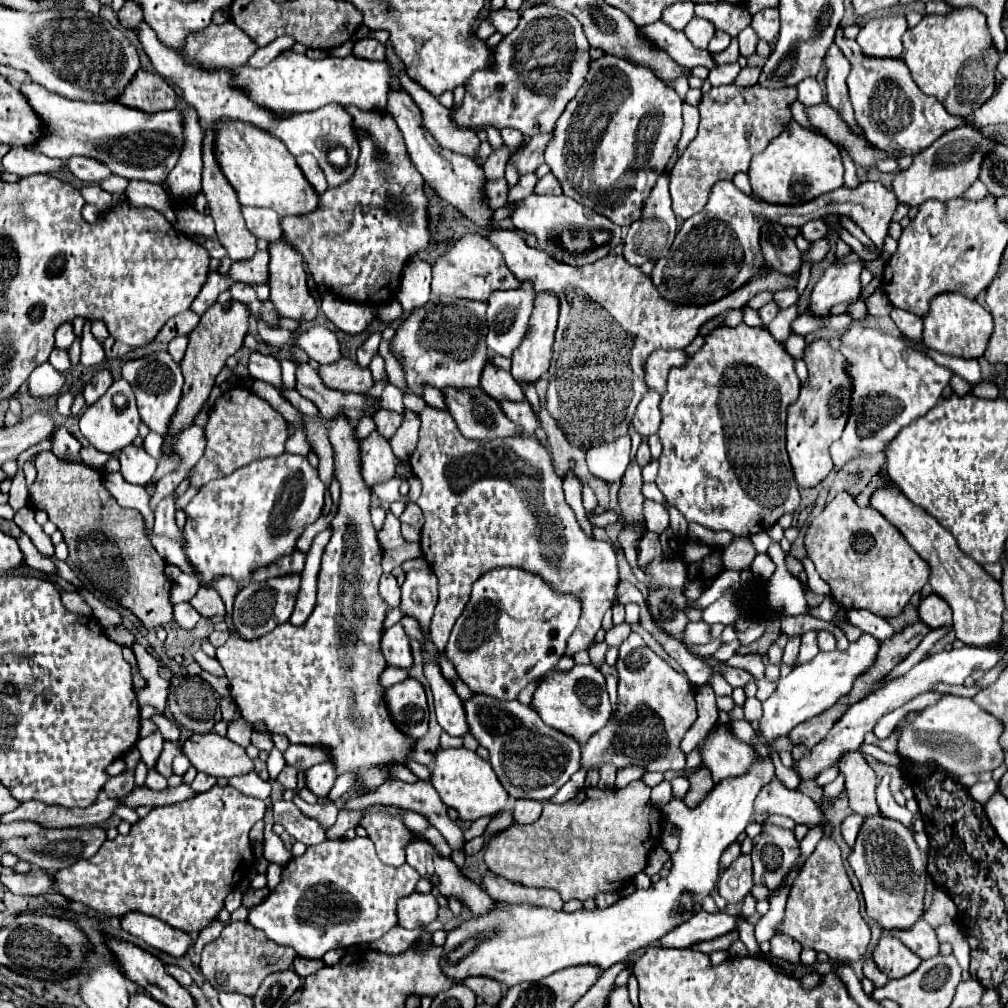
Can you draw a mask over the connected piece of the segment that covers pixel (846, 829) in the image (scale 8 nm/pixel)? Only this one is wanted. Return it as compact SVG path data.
M852 814L852 816L848 816L848 818L844 820L844 824L842 824L842 836L844 836L844 840L846 840L846 844L848 844L850 848L854 848L854 840L856 840L860 828L862 828L862 822L864 822L862 816Z

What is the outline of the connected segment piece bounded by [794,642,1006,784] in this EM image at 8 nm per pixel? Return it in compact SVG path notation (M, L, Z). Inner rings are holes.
M1002 642L998 648L972 648L972 646L964 646L960 650L942 650L942 652L936 652L932 654L930 658L918 662L910 672L890 680L884 688L876 690L874 694L870 694L868 698L864 698L862 702L854 704L836 724L834 728L828 732L828 736L810 750L810 754L804 754L796 764L794 764L794 770L800 778L800 784L802 782L808 782L808 780L814 780L822 770L838 764L838 758L842 758L842 754L848 754L848 752L854 752L858 750L858 746L862 744L864 740L864 734L872 730L872 726L882 718L886 716L888 712L900 708L902 704L906 704L908 700L924 694L924 692L930 692L934 690L936 684L948 684L948 686L956 686L956 684L964 684L964 680L976 672L976 670L990 670L1006 652L1006 642Z

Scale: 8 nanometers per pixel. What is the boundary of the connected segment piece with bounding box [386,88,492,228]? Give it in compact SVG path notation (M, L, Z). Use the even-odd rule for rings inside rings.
M390 88L386 112L390 112L390 116L394 116L394 120L398 122L398 128L402 130L404 140L406 140L408 154L410 154L414 166L418 168L418 172L424 176L426 184L430 184L442 200L452 204L466 218L470 218L472 222L476 222L482 228L490 228L492 210L486 206L486 198L484 198L486 178L482 174L482 168L468 156L462 156L462 154L450 152L446 148L440 148L438 142L432 138L432 134L424 128L420 108L414 104L410 94L406 94L404 90Z

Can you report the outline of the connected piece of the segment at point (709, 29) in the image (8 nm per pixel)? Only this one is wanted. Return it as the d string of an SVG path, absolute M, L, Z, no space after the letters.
M692 18L692 22L688 22L688 26L684 28L684 34L688 36L688 40L696 46L696 48L706 48L710 38L714 36L714 26L708 20L702 18Z

